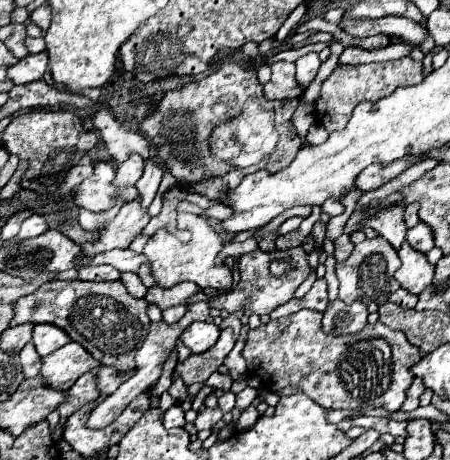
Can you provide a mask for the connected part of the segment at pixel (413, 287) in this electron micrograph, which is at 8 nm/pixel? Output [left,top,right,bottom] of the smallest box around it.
[394,241,434,295]

